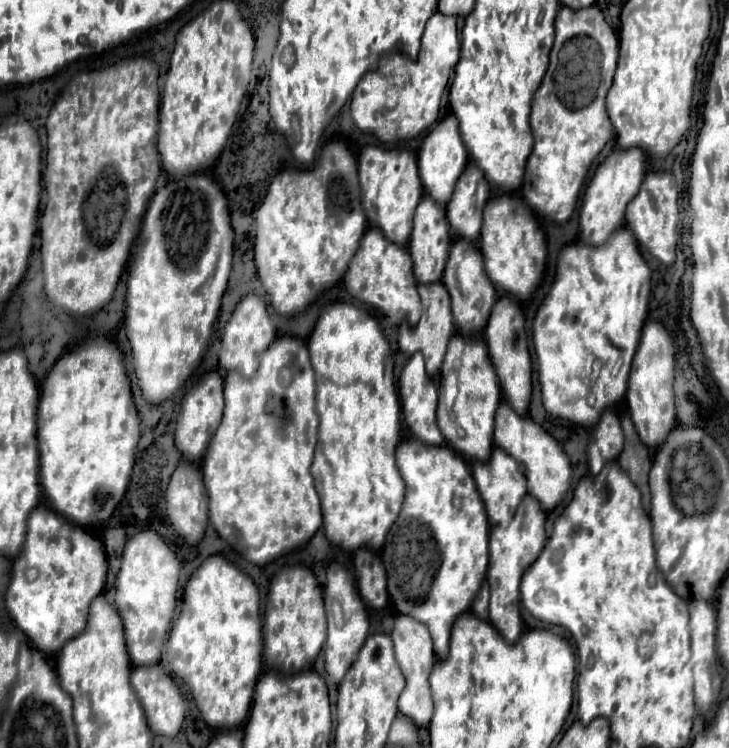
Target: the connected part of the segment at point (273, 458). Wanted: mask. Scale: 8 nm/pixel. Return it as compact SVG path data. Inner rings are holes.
M280 336L272 342L272 346L262 354L262 362L260 362L260 370L254 378L242 378L236 372L226 374L224 378L224 414L222 414L222 422L210 442L210 448L204 456L202 462L202 476L206 482L206 492L210 498L210 524L214 526L216 534L224 540L228 540L232 546L238 548L238 553L243 558L256 566L266 566L270 562L274 562L276 558L292 552L294 548L306 544L312 540L312 536L318 532L318 528L322 526L322 510L320 510L320 500L318 494L314 490L314 482L310 476L310 466L312 466L312 458L314 458L314 450L316 450L316 442L318 442L318 414L314 408L314 370L310 364L310 356L306 350L306 344L298 338L290 338L290 336Z

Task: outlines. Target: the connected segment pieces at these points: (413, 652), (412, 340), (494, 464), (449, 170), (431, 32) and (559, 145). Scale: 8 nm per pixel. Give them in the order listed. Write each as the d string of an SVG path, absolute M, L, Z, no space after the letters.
M396 614L394 618L394 630L392 630L392 640L394 640L394 652L396 658L402 666L402 672L406 676L406 688L400 694L398 700L398 712L408 716L410 720L414 720L416 726L420 728L428 728L430 726L430 718L434 714L434 704L432 704L432 694L430 694L430 670L434 666L434 650L432 650L432 638L430 632L426 630L426 626L422 626L422 622L416 622L410 616L402 616Z
M442 282L426 284L426 286L418 284L418 292L420 292L420 298L422 298L422 304L424 304L422 318L420 318L416 328L402 326L398 344L400 344L400 350L406 358L410 358L414 352L422 352L424 362L426 362L426 372L430 374L430 378L436 378L440 374L440 366L442 366L442 360L444 360L444 354L446 354L448 340L454 334L454 318L452 318L452 310L450 310L450 296L448 296L448 290L444 288Z
M494 446L494 454L490 456L490 460L484 464L474 462L472 472L474 472L474 482L478 488L478 494L486 506L490 524L506 526L506 522L510 522L510 518L514 516L514 510L518 508L520 500L526 496L526 478L522 474L518 462L514 462L514 458L510 458L504 450L498 450L498 446Z
M450 114L446 116L440 126L436 126L422 142L420 154L418 154L418 172L420 172L420 180L424 186L424 192L430 194L430 198L434 198L434 202L438 204L448 204L454 186L462 174L462 170L468 164L468 154L466 148L462 144L462 138L458 134L458 122L456 118Z
M436 12L422 36L422 48L416 62L392 54L382 58L380 68L366 72L352 98L352 120L362 132L374 134L384 144L416 138L420 132L428 130L440 114L440 98L448 84L450 72L454 70L460 54L458 28L454 16L444 16Z
M562 6L556 16L556 40L550 54L550 66L540 88L534 94L530 126L534 132L534 150L526 164L526 176L522 186L522 196L526 204L538 214L556 224L564 224L576 206L580 188L588 176L588 170L596 156L602 152L606 142L612 138L612 124L606 112L606 94L614 80L618 60L618 36L606 24L602 12L594 6L582 8L578 12Z

